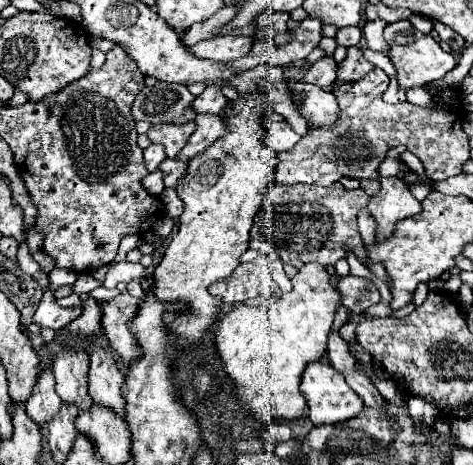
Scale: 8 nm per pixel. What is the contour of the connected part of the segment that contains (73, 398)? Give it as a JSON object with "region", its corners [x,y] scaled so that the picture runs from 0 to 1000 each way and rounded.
{"region":[[[173,751],[127,755],[110,798],[118,806],[118,845],[135,867],[165,880],[195,875],[186,849],[186,763]]]}

